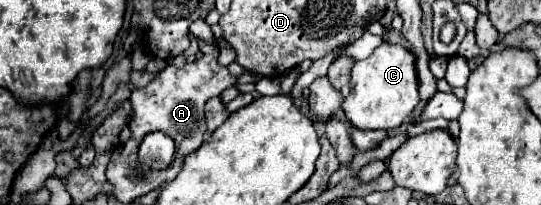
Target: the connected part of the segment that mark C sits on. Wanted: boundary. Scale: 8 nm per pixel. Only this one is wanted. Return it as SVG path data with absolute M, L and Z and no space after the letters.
M383 42L375 52L355 62L351 70L351 94L343 100L343 120L361 130L387 130L403 124L421 102L419 76L413 52L401 44Z

